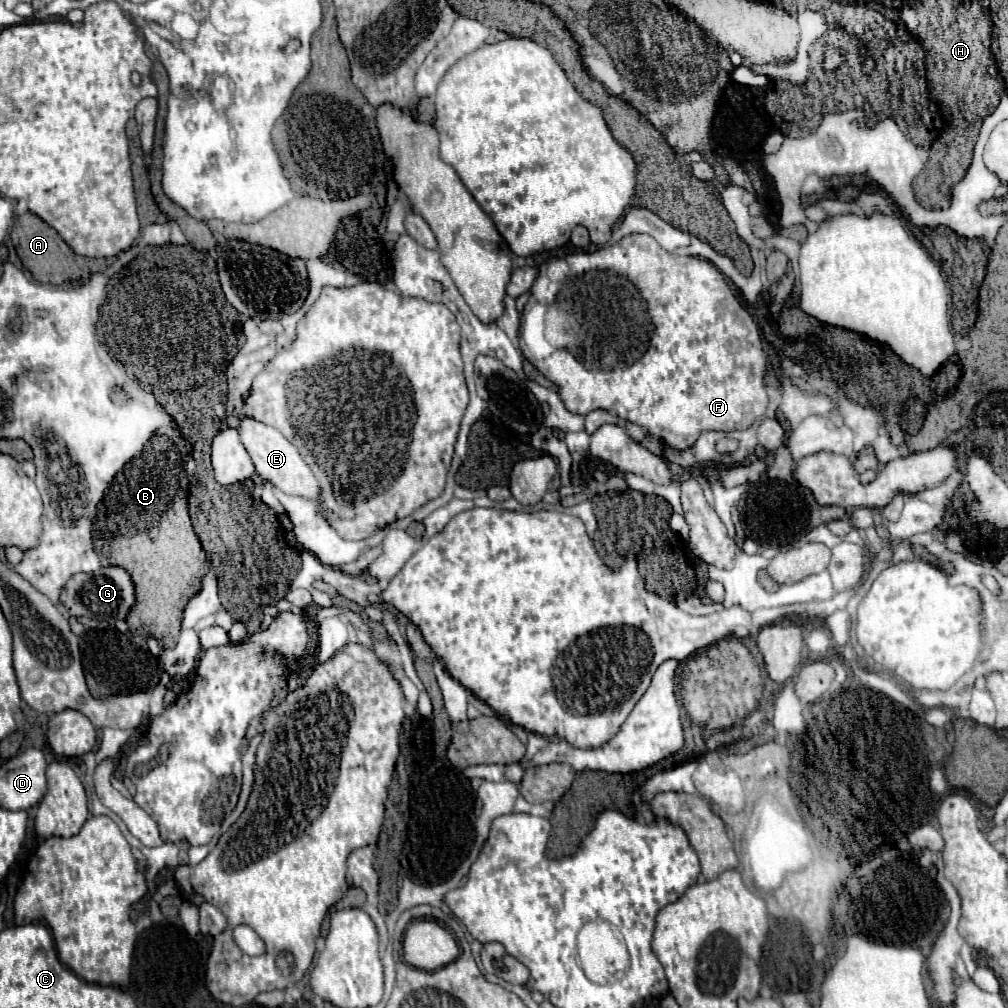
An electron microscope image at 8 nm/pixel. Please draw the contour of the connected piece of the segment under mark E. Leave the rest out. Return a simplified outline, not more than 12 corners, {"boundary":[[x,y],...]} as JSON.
{"boundary":[[244,419],[240,437],[262,479],[320,501],[322,489],[278,429]]}

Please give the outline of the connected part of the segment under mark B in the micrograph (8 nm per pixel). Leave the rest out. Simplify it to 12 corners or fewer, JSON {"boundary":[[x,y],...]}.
{"boundary":[[178,445],[146,447],[98,503],[134,637],[176,645],[206,553]]}

